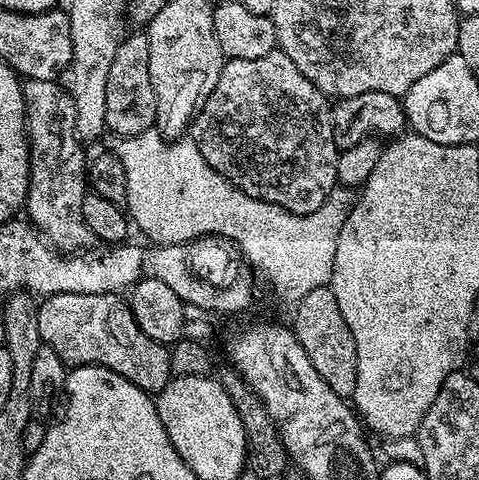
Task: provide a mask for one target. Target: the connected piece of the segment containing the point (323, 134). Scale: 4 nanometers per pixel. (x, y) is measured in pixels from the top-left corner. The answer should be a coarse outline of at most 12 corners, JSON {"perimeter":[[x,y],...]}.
{"perimeter":[[279,49],[231,59],[207,165],[296,215],[338,186],[330,100]]}

